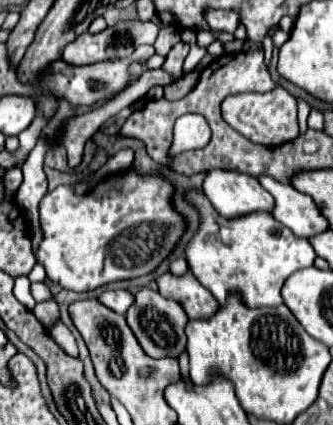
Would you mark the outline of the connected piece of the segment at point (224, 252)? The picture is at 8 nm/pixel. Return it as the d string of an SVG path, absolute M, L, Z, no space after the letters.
M190 190L186 200L194 204L200 214L200 226L186 244L186 262L196 280L214 294L220 306L226 304L228 292L232 290L240 292L250 308L280 306L280 288L286 278L300 268L312 266L316 258L310 242L294 236L292 230L276 222L272 214L252 212L248 216L224 218L200 190Z

